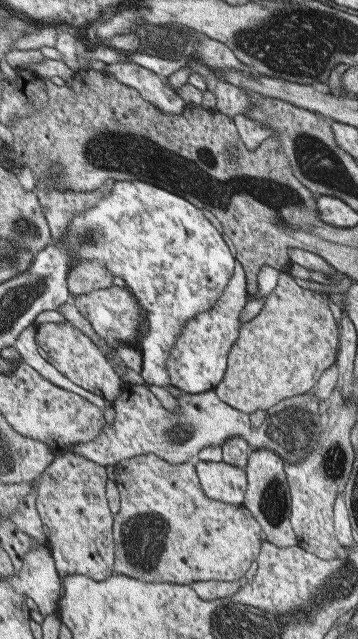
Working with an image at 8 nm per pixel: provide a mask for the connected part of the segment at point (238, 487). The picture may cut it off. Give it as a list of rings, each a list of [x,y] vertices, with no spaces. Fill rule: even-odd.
[[[195,461],[203,491],[216,501],[243,505],[249,479],[245,468],[222,462]]]

